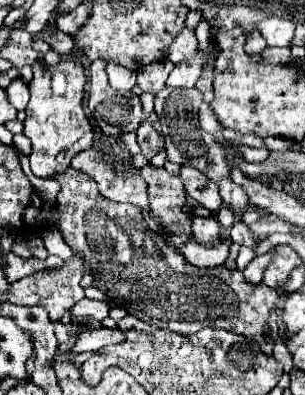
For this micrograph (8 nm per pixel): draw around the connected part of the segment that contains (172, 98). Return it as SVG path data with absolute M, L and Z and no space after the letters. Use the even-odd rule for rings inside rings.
M165 87L155 95L155 113L163 127L167 159L177 165L189 165L189 167L199 169L201 173L205 173L205 177L209 177L211 181L217 183L221 199L227 207L231 207L233 211L245 211L249 206L248 197L243 187L237 187L229 179L231 166L227 161L227 149L223 145L219 145L213 135L209 135L207 131L203 131L199 127L197 109L203 101L201 97L203 97L201 91L197 91L195 87L191 87L191 89L167 89Z

